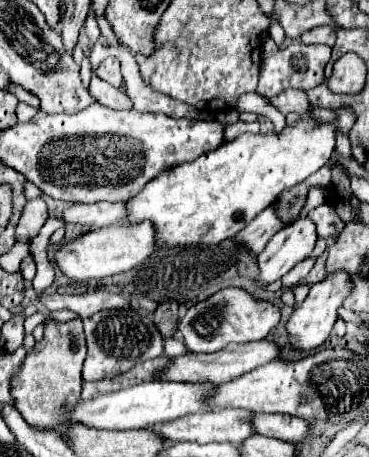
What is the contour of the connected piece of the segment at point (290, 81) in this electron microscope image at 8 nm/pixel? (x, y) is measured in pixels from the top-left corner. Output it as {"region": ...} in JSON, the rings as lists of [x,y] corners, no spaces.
{"region":[[[266,36],[264,44],[262,44],[262,68],[260,68],[258,94],[270,100],[276,94],[284,92],[286,88],[310,90],[324,80],[324,66],[328,60],[330,60],[330,48],[324,44],[310,44],[310,46],[292,44],[288,48],[278,50],[274,46],[274,40],[270,36]]]}

